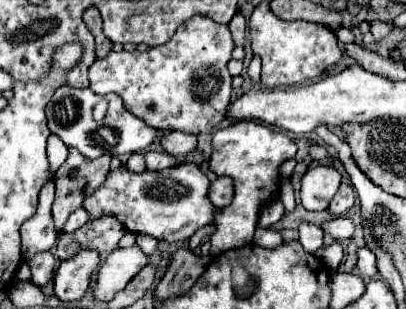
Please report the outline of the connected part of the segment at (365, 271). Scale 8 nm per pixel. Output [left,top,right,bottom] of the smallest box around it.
[357,246,379,280]

